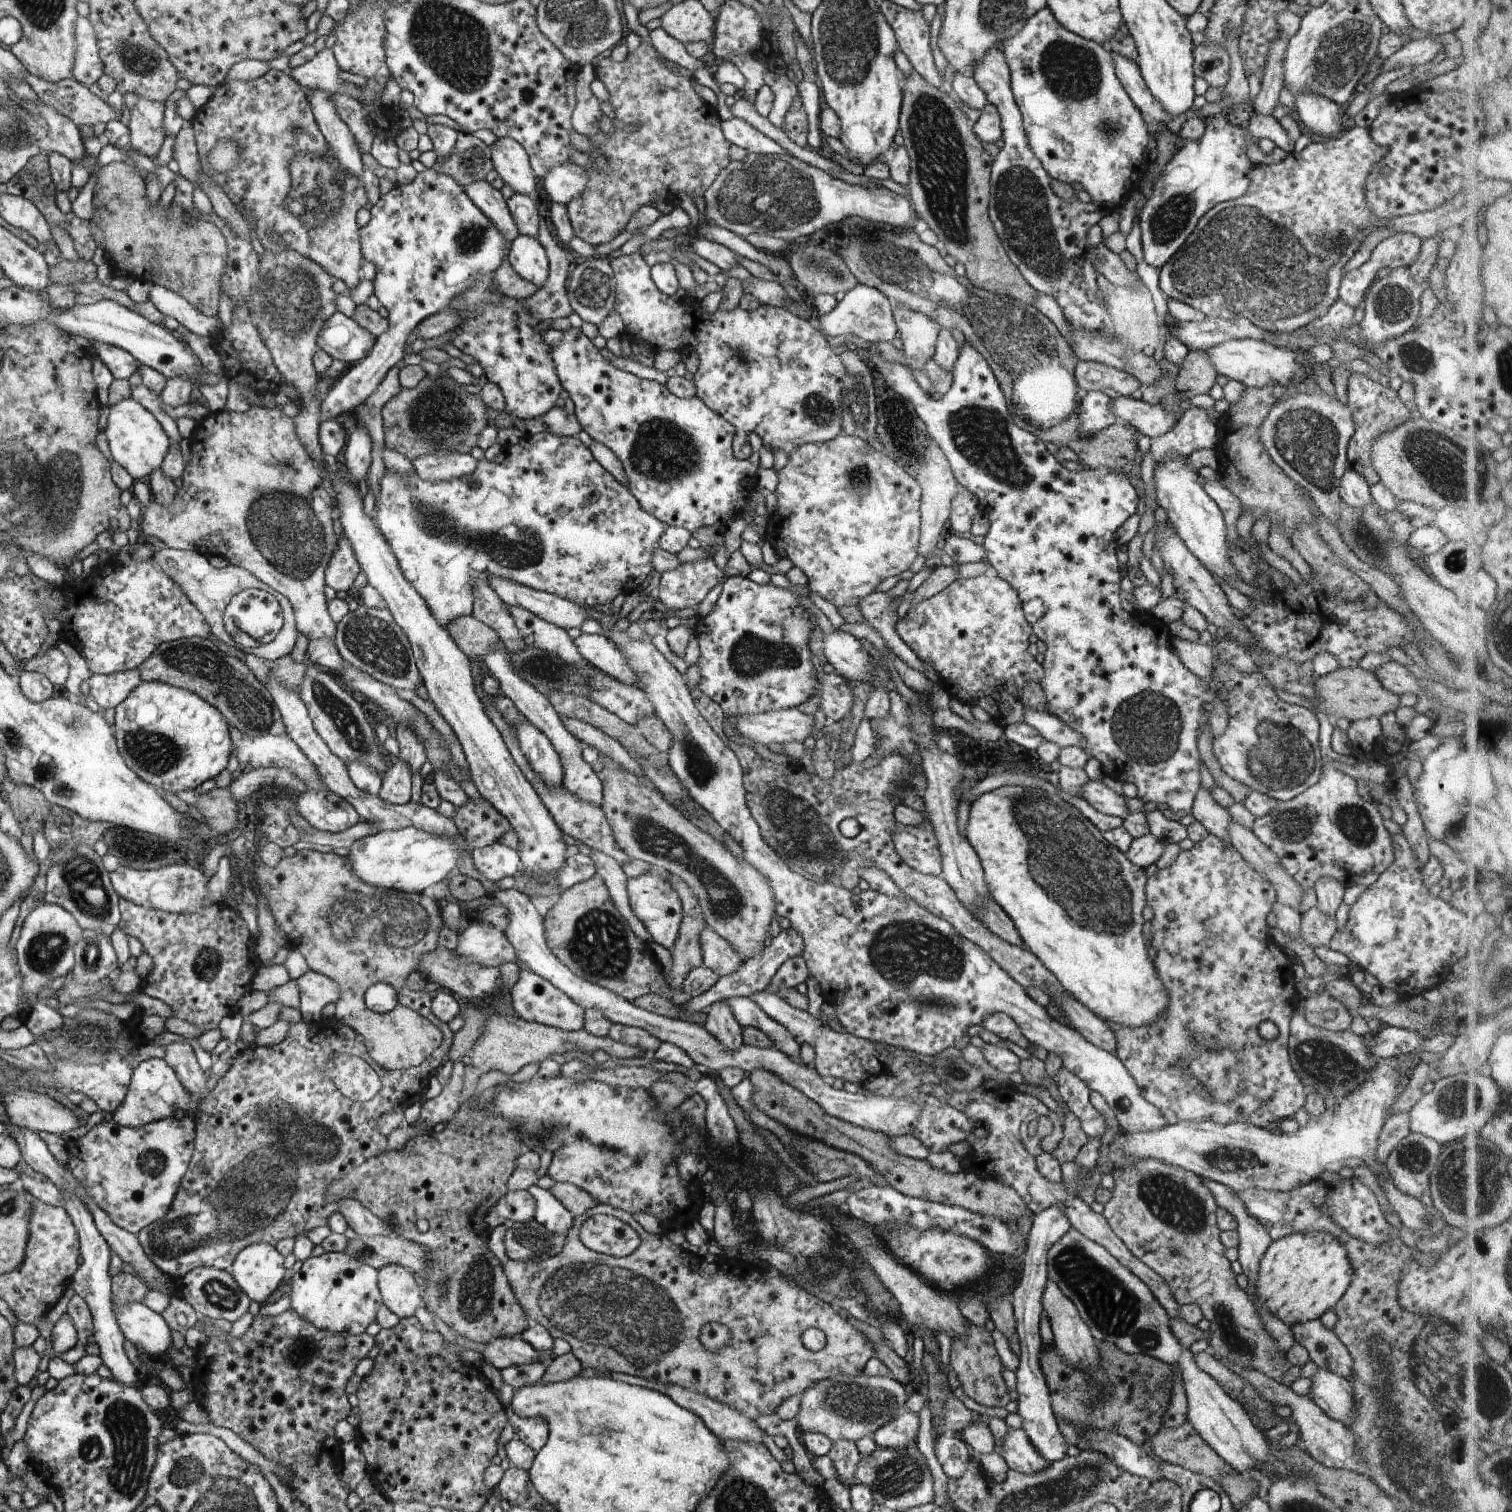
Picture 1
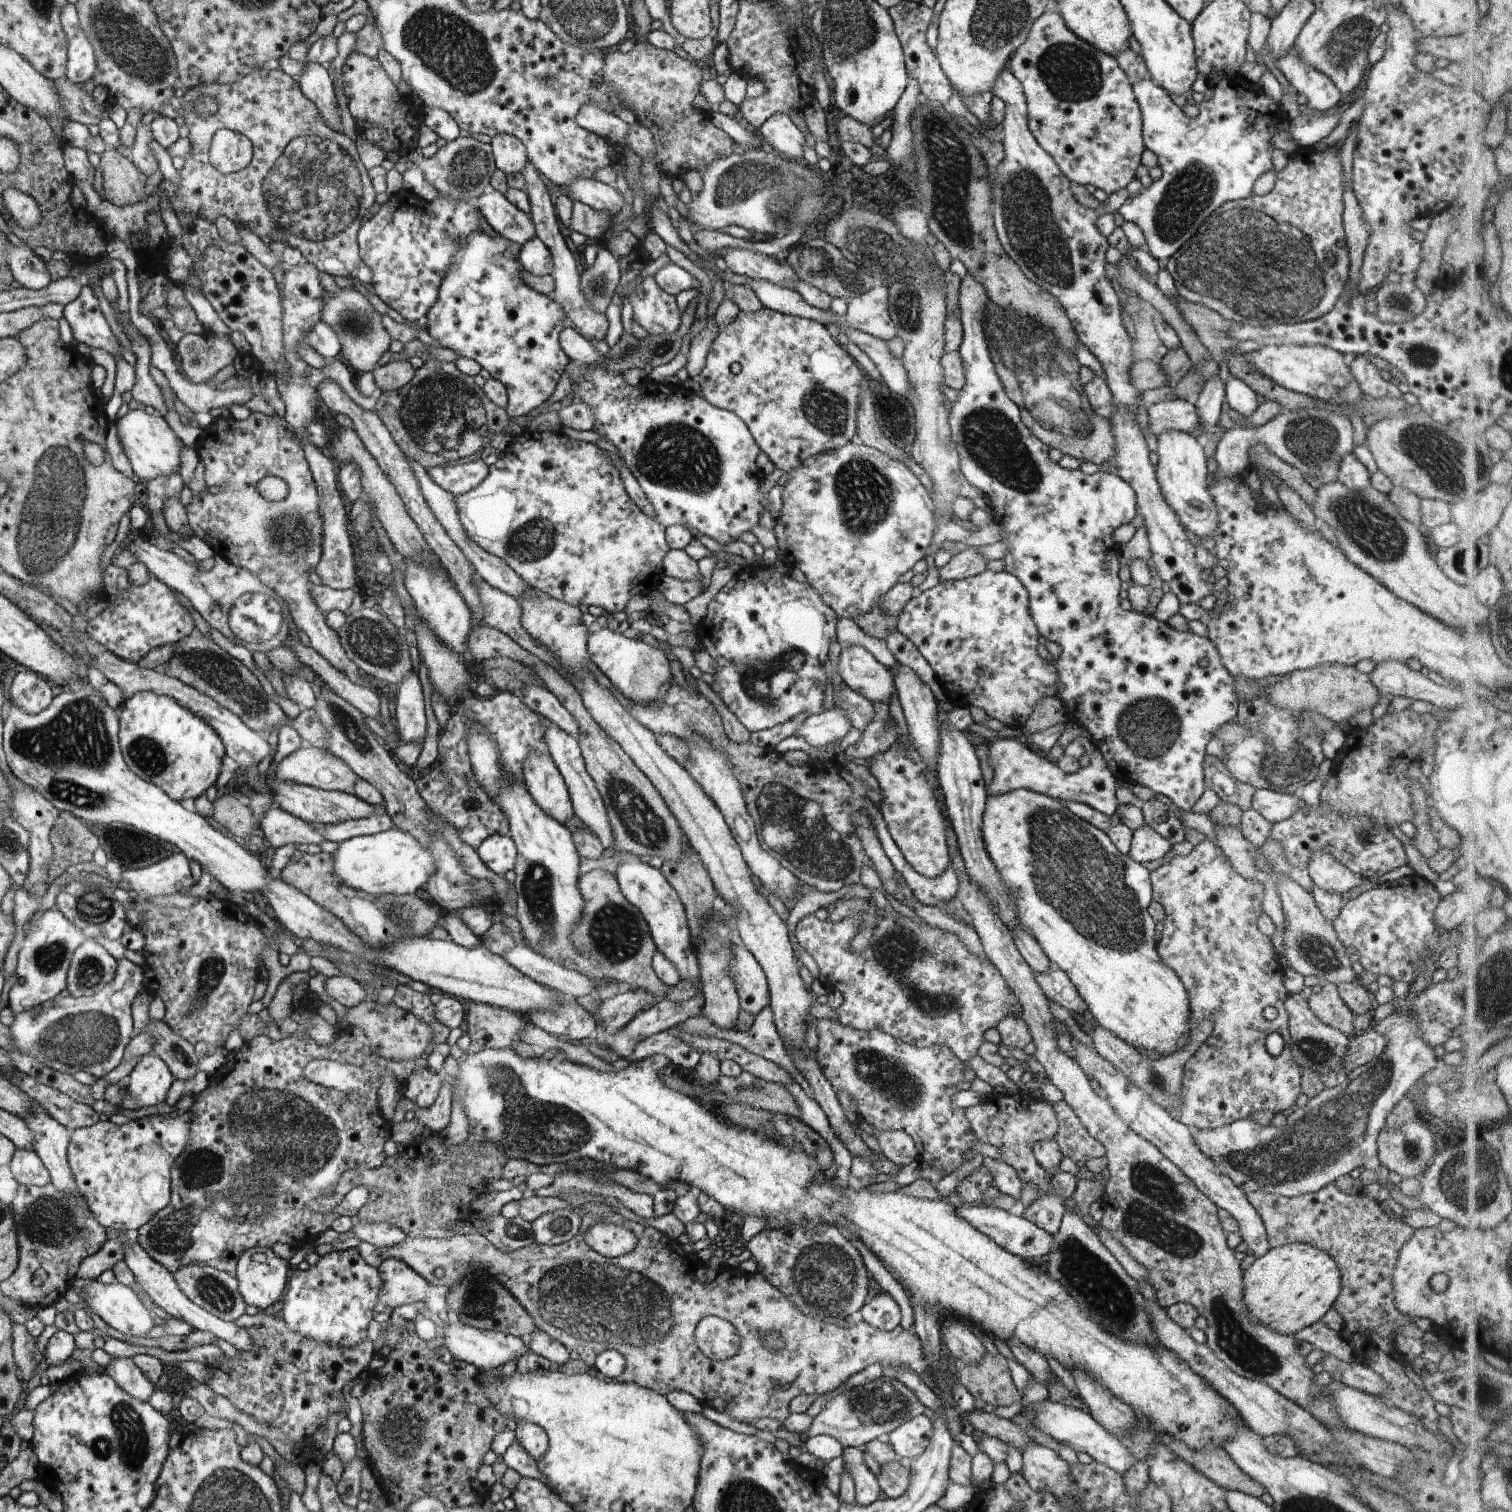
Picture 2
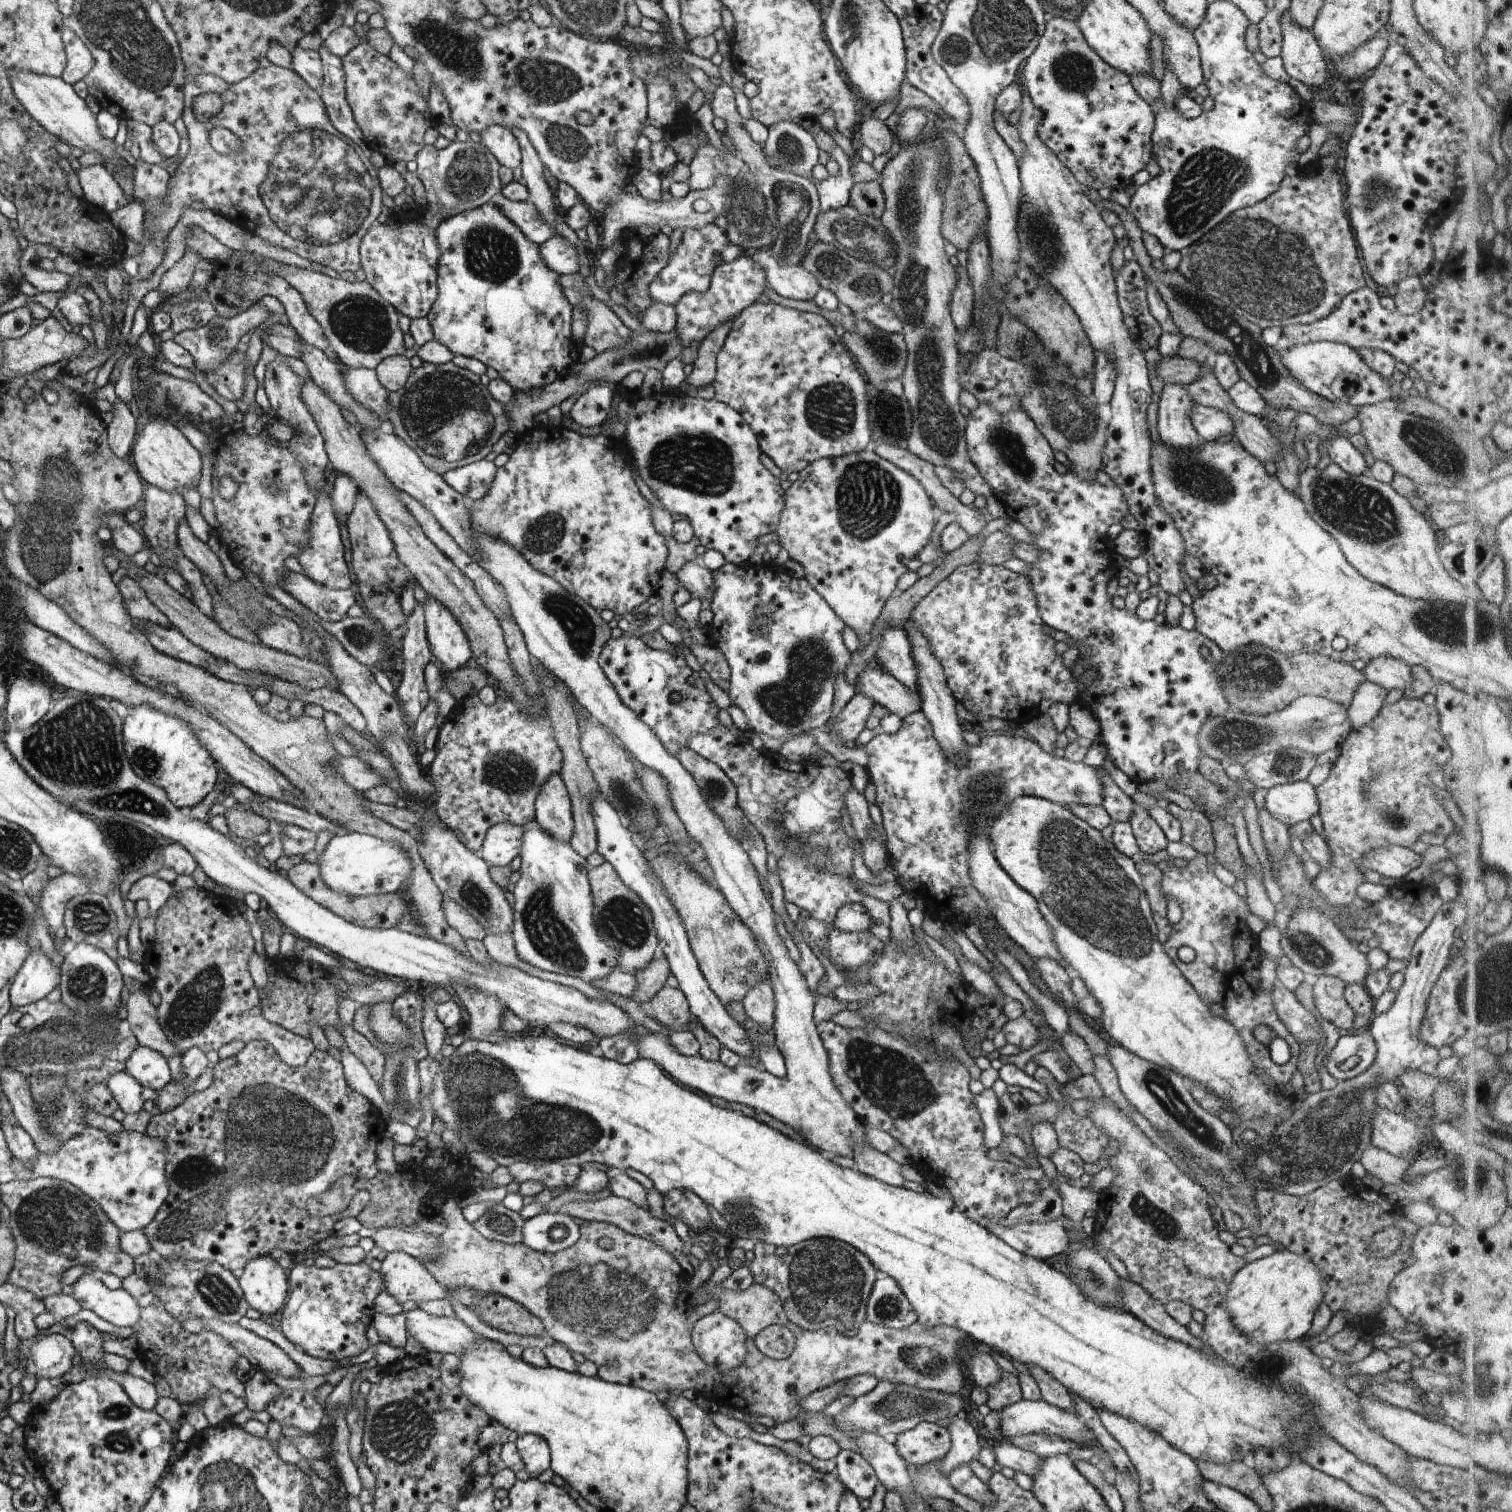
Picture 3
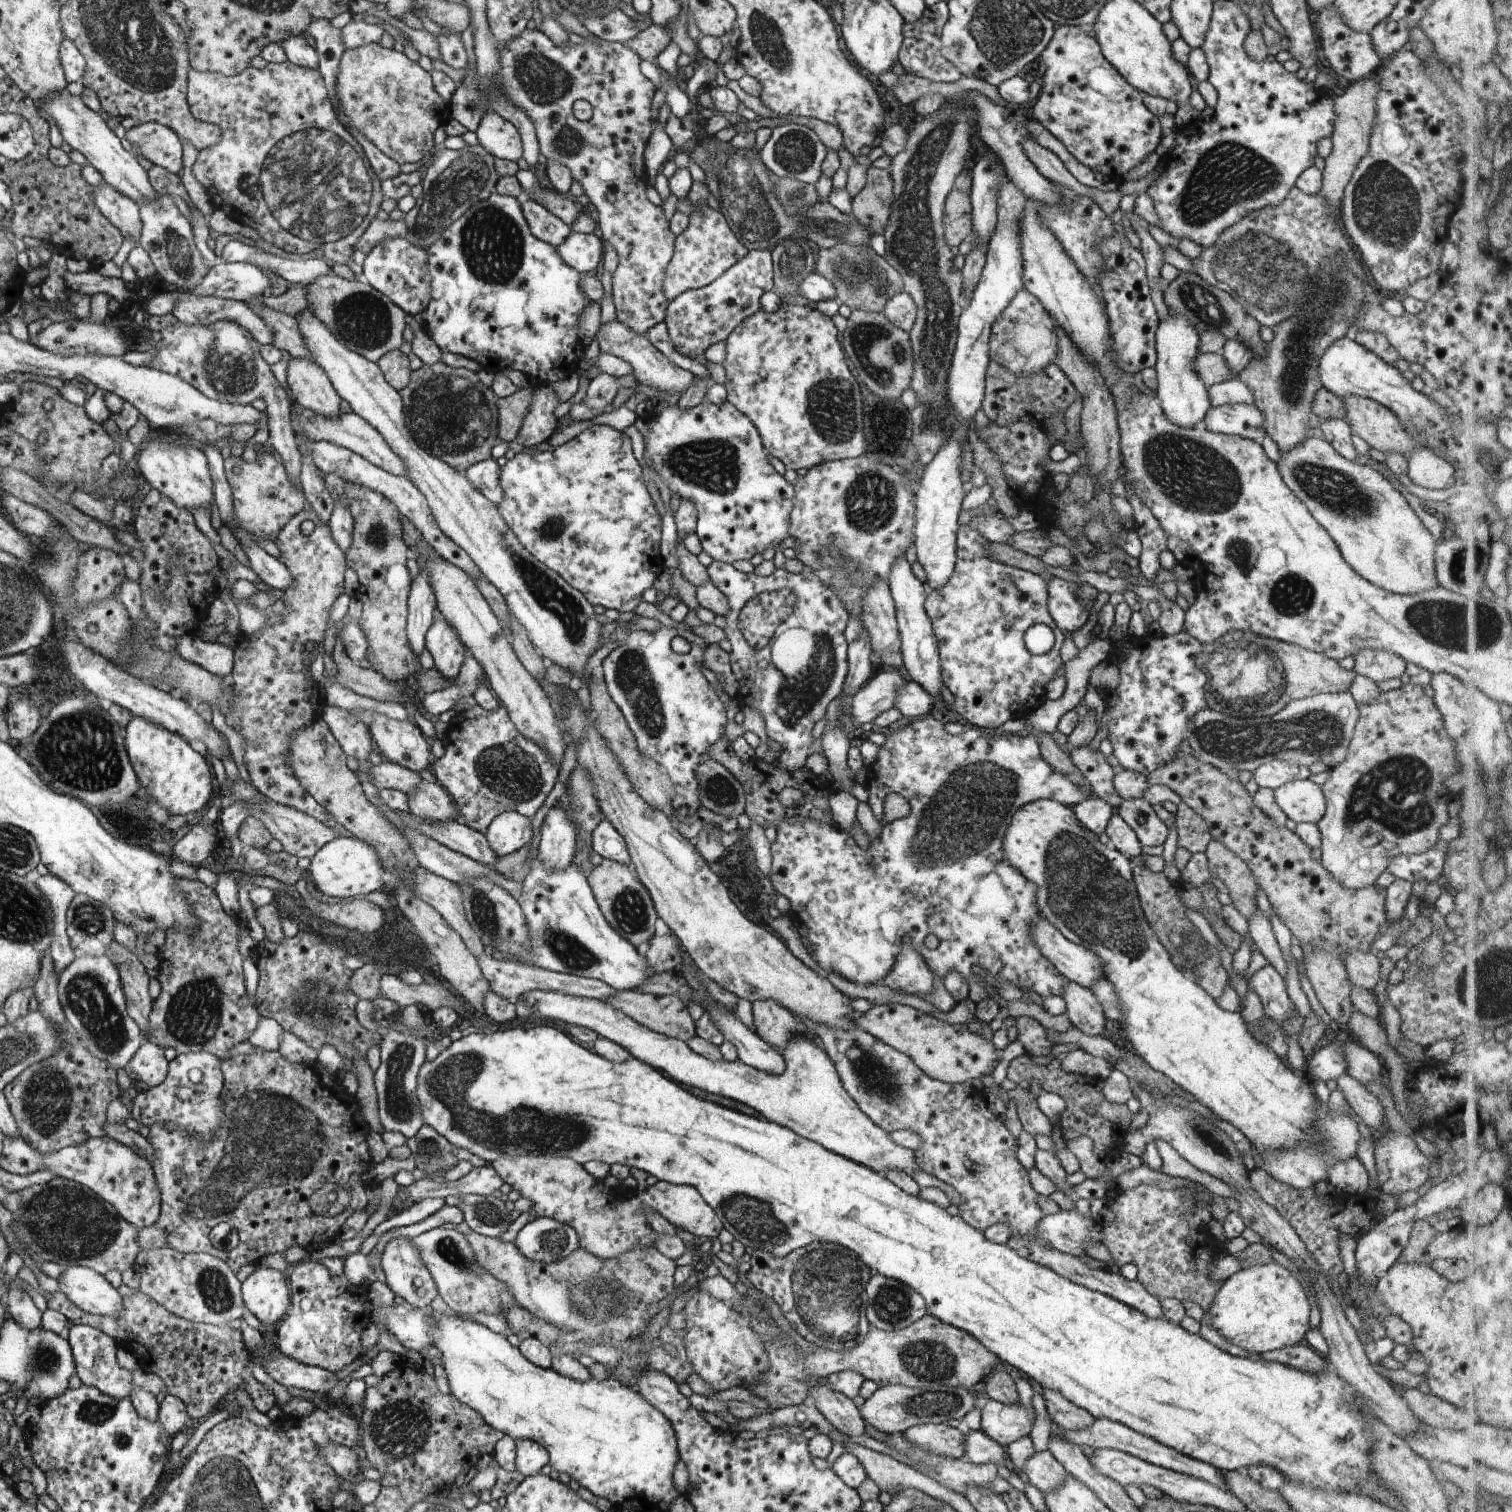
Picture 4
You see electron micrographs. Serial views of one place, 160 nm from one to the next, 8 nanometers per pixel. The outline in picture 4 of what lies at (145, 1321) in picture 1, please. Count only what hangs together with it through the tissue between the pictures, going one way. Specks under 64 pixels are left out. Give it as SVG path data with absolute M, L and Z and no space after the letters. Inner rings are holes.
M67 1266L57 1280L62 1291L77 1307L95 1315L117 1315L123 1300L108 1279L94 1269Z

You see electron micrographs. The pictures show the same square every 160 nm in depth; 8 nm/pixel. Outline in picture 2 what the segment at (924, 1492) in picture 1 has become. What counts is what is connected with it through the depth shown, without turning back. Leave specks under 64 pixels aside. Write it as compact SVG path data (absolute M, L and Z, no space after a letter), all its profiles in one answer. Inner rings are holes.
M897 1458L893 1463L881 1467L880 1474L876 1475L881 1492L885 1492L890 1499L898 1498L906 1492L911 1462L910 1459Z

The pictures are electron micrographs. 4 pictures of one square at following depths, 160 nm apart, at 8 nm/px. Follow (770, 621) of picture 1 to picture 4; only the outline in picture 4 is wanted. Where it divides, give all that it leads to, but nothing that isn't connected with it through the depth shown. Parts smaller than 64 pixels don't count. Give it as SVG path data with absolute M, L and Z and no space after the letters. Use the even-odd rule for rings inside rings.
M713 561L707 566L707 571L710 581L726 595L729 602L724 632L732 645L732 651L729 652L731 669L739 684L736 701L738 704L753 706L760 712L765 720L767 735L786 752L774 764L792 772L804 767L811 754L818 753L826 758L821 739L813 735L813 728L816 721L824 716L828 703L841 694L847 677L849 644L844 637L844 629L849 612L843 602L806 566L799 573L791 573L783 568L762 577L738 571L730 563ZM783 588L794 592L794 610L786 624L782 624L782 632L793 626L796 627L796 638L808 638L808 642L804 642L804 650L800 650L800 670L796 670L796 674L804 674L804 680L784 678L782 671L772 663L771 647L752 648L739 627L739 614L748 599L764 591Z

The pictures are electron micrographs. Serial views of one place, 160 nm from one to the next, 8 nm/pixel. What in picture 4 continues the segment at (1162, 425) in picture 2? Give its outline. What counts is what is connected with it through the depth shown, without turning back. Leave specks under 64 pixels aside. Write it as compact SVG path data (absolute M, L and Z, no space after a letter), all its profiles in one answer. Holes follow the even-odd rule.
M1252 404L1212 406L1204 418L1207 427L1215 433L1243 436L1261 443L1267 435L1263 412Z

